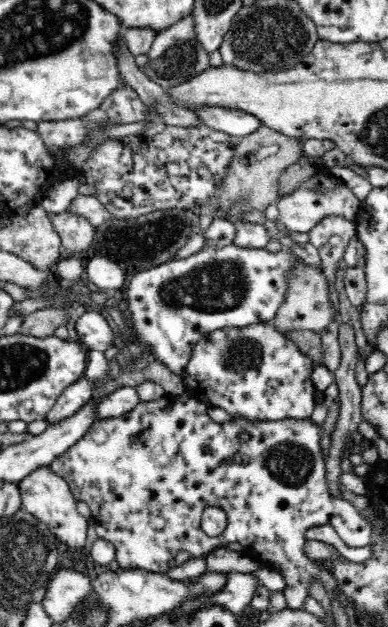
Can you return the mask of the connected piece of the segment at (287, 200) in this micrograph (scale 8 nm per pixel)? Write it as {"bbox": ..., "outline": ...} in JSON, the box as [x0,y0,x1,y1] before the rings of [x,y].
{"bbox":[278,166,362,233],"outline":[[[316,166],[317,174],[297,190],[285,195],[278,201],[279,219],[287,229],[296,233],[309,233],[317,222],[321,222],[327,215],[339,215],[346,220],[354,221],[356,214],[362,208],[362,202],[343,185],[333,183],[329,168]]]}

